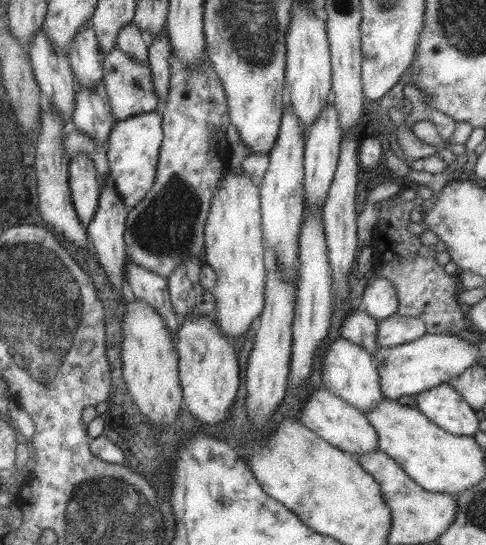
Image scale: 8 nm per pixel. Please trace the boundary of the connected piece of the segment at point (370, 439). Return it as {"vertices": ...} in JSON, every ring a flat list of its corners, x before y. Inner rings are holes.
{"vertices":[[322,383,317,390,312,390,308,394,306,402,302,404,299,422,318,437,326,440,331,446,344,452,355,453,360,456,378,450,378,433,368,423,366,414,354,406,348,405,348,402,336,396]]}

